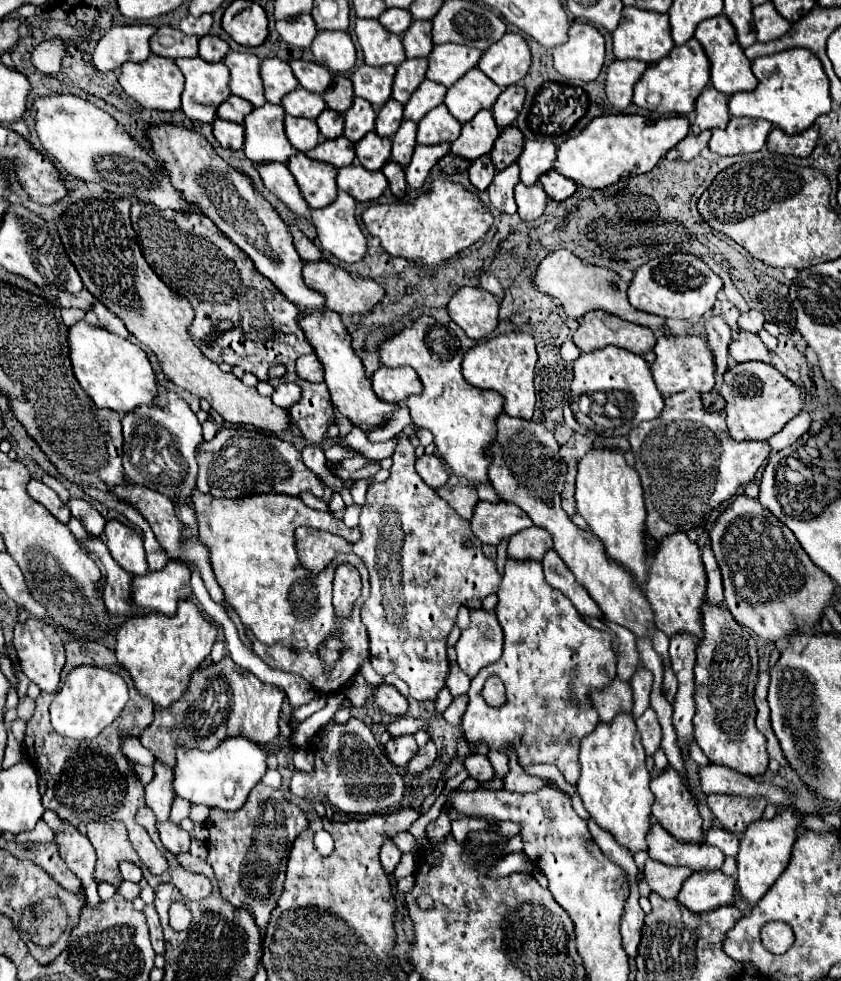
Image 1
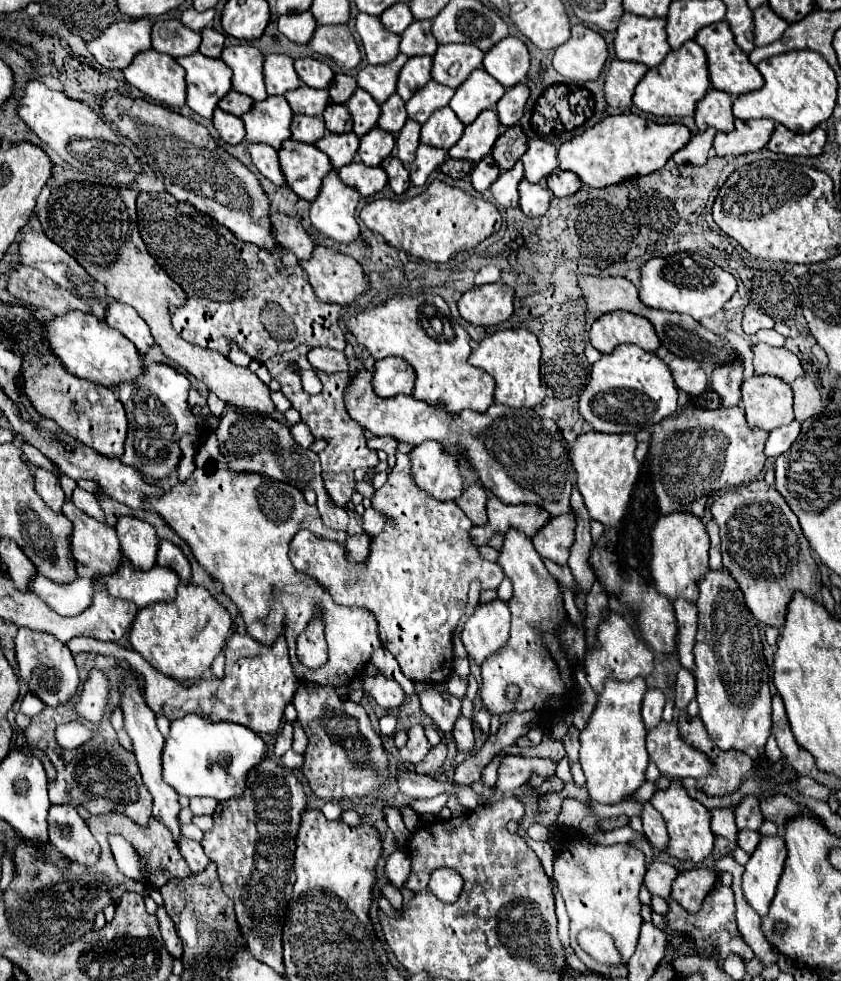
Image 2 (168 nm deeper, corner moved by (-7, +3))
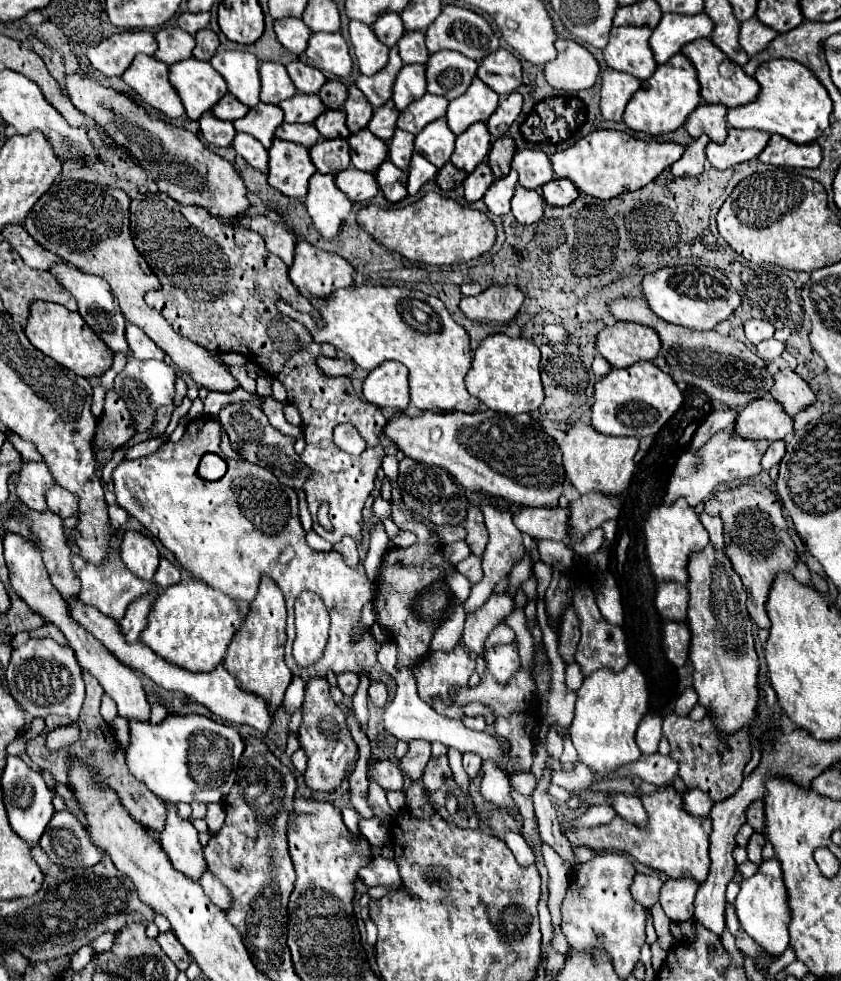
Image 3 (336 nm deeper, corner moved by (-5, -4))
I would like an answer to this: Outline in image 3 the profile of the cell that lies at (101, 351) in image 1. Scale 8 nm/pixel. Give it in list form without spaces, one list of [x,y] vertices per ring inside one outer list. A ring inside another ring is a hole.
[[[34,300],[30,304],[30,316],[24,326],[24,332],[28,340],[46,356],[56,360],[58,364],[70,368],[78,376],[92,378],[92,376],[102,376],[110,366],[112,366],[112,352],[106,350],[106,344],[98,340],[98,336],[92,332],[92,328],[82,320],[78,312],[70,312],[68,308],[46,302],[46,300]]]

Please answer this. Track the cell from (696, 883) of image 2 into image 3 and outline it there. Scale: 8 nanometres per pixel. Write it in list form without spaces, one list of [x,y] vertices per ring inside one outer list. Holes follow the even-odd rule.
[[[692,878],[666,880],[660,888],[660,906],[672,922],[686,922],[694,916],[694,896],[698,884]]]

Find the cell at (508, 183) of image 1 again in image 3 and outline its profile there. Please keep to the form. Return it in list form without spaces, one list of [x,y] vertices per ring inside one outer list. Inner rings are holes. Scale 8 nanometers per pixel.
[[[510,170],[508,176],[492,182],[492,186],[486,190],[486,194],[482,198],[492,214],[504,216],[504,214],[510,212],[510,200],[514,196],[516,182],[518,182],[518,174],[514,170]]]

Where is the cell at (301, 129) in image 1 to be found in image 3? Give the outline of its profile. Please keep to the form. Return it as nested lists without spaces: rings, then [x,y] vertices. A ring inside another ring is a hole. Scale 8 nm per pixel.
[[[284,122],[284,124],[276,130],[274,136],[280,138],[280,140],[296,142],[296,144],[300,144],[300,146],[310,148],[310,146],[314,146],[314,144],[318,142],[320,132],[316,130],[314,124],[288,124],[288,122]]]

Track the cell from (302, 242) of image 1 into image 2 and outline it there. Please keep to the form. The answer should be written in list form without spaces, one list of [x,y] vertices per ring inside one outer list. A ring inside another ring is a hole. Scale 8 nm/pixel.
[[[272,213],[272,227],[274,227],[276,241],[284,249],[292,251],[298,259],[312,257],[312,251],[316,245],[310,239],[310,235],[304,231],[304,227],[300,225],[298,219],[288,217],[284,213]]]

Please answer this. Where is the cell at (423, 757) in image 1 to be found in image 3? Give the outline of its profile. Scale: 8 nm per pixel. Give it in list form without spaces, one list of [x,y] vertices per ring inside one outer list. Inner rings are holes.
[[[438,756],[438,758],[432,758],[424,770],[424,776],[422,776],[422,782],[424,782],[424,788],[426,792],[436,792],[442,788],[442,784],[452,776],[452,770],[448,766],[448,758],[446,756]]]

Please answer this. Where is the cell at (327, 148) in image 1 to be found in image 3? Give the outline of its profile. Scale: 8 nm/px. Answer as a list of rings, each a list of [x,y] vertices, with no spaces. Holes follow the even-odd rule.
[[[342,138],[322,140],[310,148],[310,160],[322,174],[338,174],[350,166],[350,146]]]

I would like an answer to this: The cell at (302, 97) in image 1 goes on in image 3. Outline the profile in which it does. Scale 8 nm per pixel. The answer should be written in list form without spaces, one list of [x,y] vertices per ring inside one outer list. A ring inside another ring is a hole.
[[[296,94],[294,98],[284,100],[280,108],[284,110],[284,122],[310,122],[310,124],[326,110],[320,96],[316,94]]]

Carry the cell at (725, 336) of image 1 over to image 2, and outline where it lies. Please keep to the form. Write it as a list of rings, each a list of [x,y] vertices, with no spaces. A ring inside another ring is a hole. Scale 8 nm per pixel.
[[[742,357],[718,365],[712,373],[712,389],[722,397],[722,405],[738,405],[740,403],[740,383],[744,375]]]

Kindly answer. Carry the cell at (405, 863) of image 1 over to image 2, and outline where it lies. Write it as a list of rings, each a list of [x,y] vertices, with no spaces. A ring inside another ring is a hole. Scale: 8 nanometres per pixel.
[[[394,851],[386,863],[386,877],[390,879],[392,885],[402,887],[404,881],[408,879],[408,873],[412,869],[410,865],[412,861],[408,861],[408,853],[406,851]]]

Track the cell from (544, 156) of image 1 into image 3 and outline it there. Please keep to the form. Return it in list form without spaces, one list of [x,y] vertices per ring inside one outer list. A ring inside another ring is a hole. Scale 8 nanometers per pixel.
[[[518,150],[512,160],[512,168],[520,176],[520,186],[532,190],[544,186],[550,178],[556,178],[552,172],[550,158],[542,150]]]

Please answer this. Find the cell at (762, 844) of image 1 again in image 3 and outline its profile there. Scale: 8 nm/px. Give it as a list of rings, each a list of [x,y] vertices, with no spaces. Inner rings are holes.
[[[776,858],[764,860],[758,868],[758,872],[742,882],[742,890],[734,902],[736,914],[740,918],[742,928],[746,930],[748,936],[752,936],[766,952],[770,954],[782,954],[790,942],[788,934],[788,924],[792,920],[792,912],[788,906],[788,892],[784,886],[784,876],[780,862]]]

